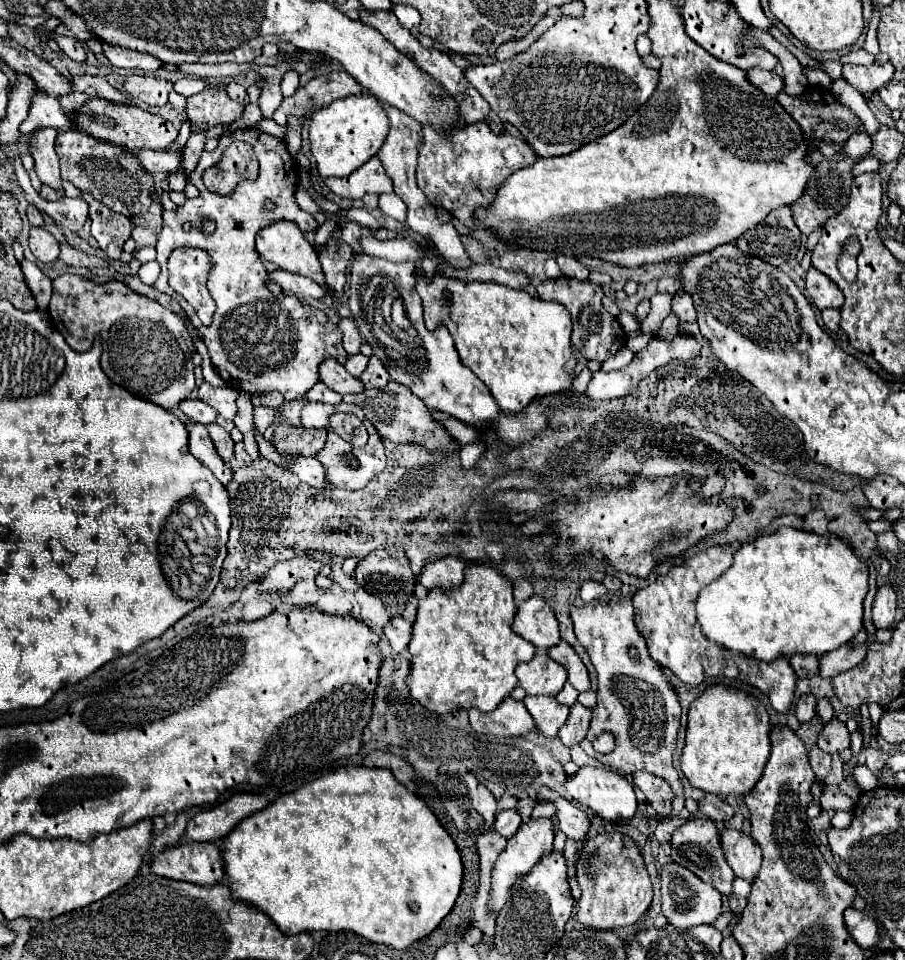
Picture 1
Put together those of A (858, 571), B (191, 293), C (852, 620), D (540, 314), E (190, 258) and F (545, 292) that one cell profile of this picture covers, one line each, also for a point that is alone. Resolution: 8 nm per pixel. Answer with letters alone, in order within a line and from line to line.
A C
B E
D
F

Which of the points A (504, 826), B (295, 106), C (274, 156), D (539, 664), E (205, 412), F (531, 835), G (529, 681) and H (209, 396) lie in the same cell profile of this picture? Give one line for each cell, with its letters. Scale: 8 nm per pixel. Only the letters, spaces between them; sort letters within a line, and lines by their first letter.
A
B
C
D G
E
F
H

